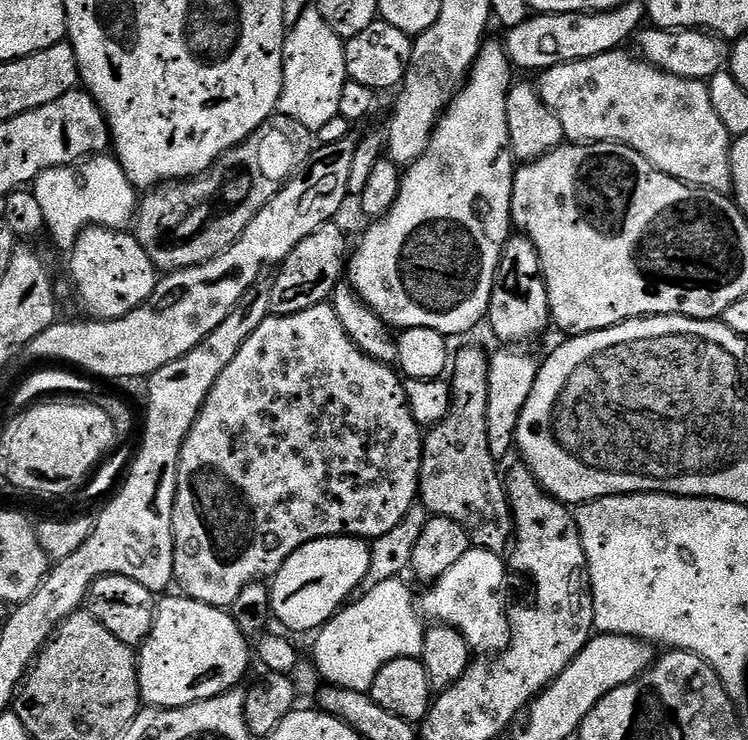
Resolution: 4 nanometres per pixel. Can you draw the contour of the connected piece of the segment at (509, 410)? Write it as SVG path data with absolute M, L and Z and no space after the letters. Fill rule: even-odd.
M504 346L499 349L501 352L492 352L490 359L488 361L488 377L490 378L490 398L486 402L486 442L490 446L490 454L497 462L503 461L503 456L507 454L508 451L513 451L515 442L516 442L516 431L518 430L518 422L520 421L520 415L522 414L522 410L526 406L526 402L530 398L530 394L534 390L534 382L536 381L536 376L540 372L540 364L538 360L535 360L534 357L531 356L528 352L520 352L524 350L517 350L512 346Z

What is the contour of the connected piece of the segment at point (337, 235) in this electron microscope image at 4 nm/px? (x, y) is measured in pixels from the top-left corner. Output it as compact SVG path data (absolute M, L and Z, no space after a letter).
M336 222L322 225L318 230L314 230L314 234L302 238L302 242L294 246L294 250L290 250L290 254L275 273L276 280L271 281L271 315L289 316L302 310L310 310L310 306L325 303L333 295L335 287L345 279L346 265L350 259L350 244L348 248L348 236L338 225Z

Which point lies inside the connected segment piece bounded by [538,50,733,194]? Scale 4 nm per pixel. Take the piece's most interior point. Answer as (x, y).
(614, 99)

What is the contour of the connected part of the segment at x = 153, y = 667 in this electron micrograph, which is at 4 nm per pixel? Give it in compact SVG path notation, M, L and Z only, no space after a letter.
M183 594L175 595L165 595L157 603L154 626L138 649L140 698L149 708L181 708L209 700L237 687L241 683L240 679L248 672L250 641L242 634L231 611L191 600Z

